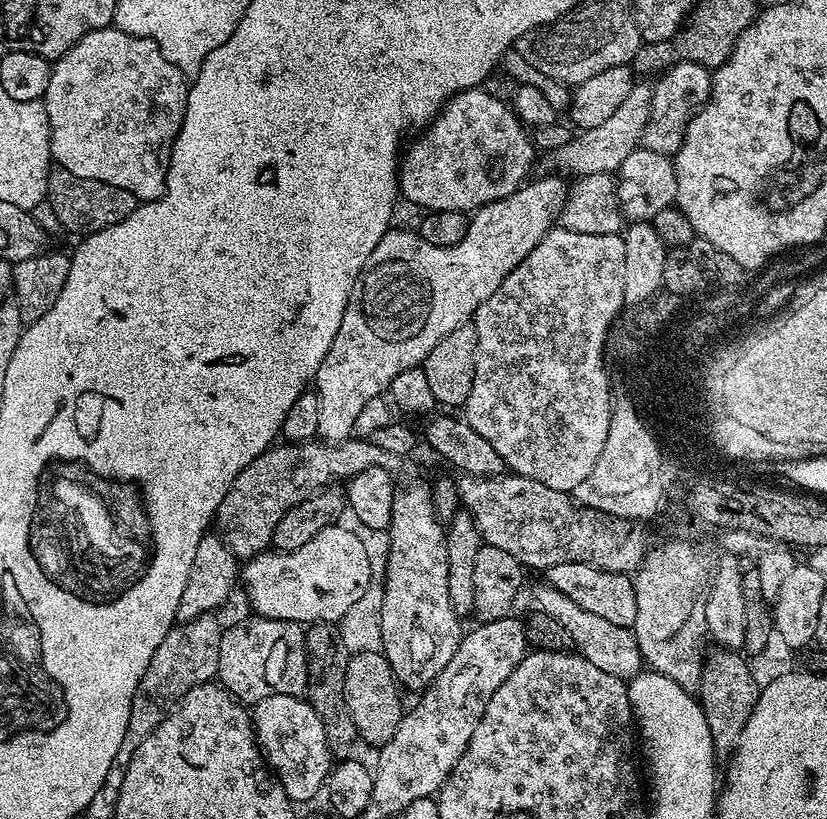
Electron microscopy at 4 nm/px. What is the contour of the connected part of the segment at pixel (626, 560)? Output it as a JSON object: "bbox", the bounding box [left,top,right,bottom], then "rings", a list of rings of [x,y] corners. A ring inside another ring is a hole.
{"bbox":[458,474,650,574],"rings":[[[505,474],[502,476],[466,476],[461,475],[458,480],[460,503],[474,518],[476,528],[480,532],[481,541],[490,546],[498,546],[498,550],[506,550],[506,554],[514,554],[514,558],[518,558],[525,569],[541,568],[547,570],[565,564],[566,562],[578,562],[579,564],[589,564],[595,568],[601,568],[607,572],[623,572],[625,574],[635,573],[636,569],[641,567],[644,562],[645,555],[650,547],[649,541],[644,541],[644,536],[639,532],[639,527],[629,527],[627,523],[621,522],[616,518],[609,518],[601,513],[595,512],[593,508],[586,508],[583,504],[577,504],[575,499],[569,493],[559,492],[558,490],[550,490],[550,486],[542,486],[542,482],[534,482],[534,478],[526,478],[525,476],[517,476],[515,474]]]}

